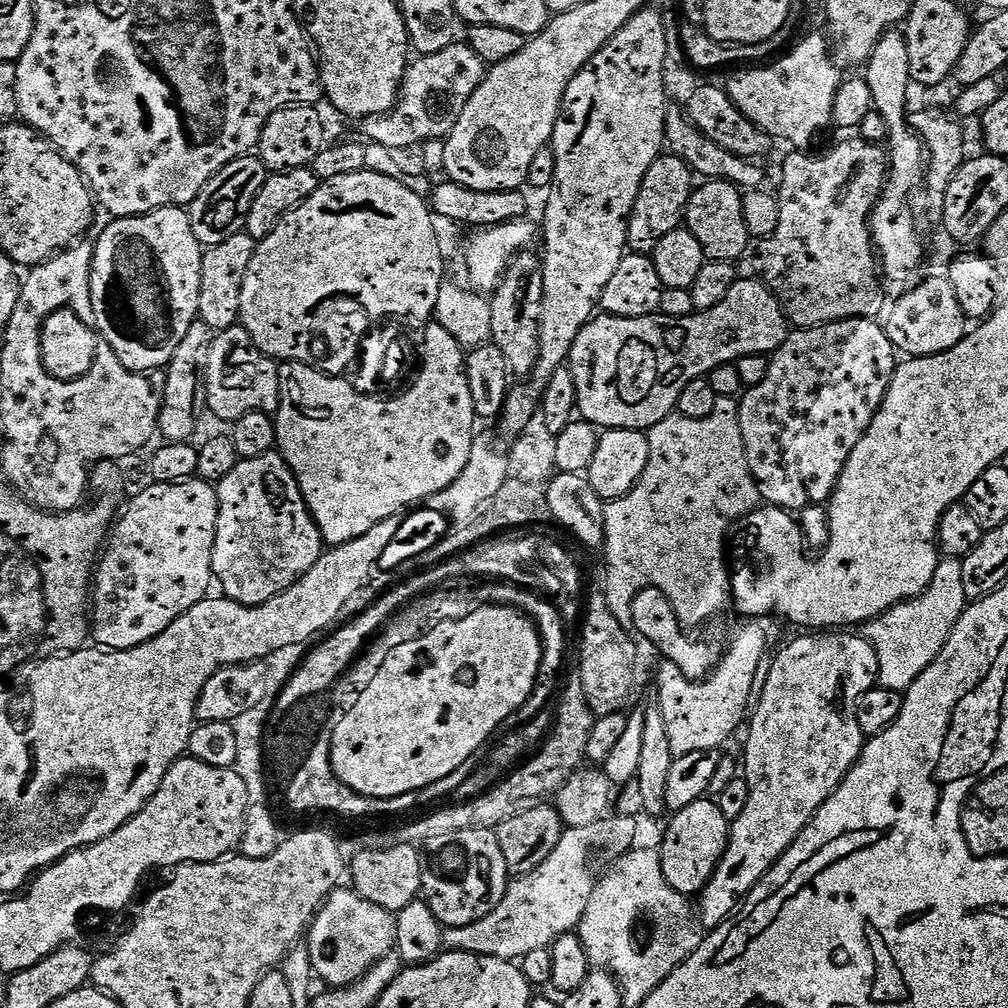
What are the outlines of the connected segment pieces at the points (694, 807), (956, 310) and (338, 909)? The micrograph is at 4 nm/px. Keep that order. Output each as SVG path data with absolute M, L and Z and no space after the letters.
M712 798L690 802L690 806L671 813L670 819L664 841L658 844L660 869L674 891L692 898L703 892L710 882L728 845L730 822L722 814L719 803Z
M947 275L932 276L925 284L911 288L909 287L909 292L893 306L892 313L890 308L887 313L888 321L883 321L883 330L892 345L908 358L933 356L958 346L958 342L962 342L962 338L969 331L970 324L962 306L958 306L954 286L949 282Z
M337 887L335 892L329 894L328 899L320 905L320 911L316 913L306 932L306 947L315 979L317 981L325 980L325 985L329 989L344 988L348 985L355 984L382 957L397 947L396 916L386 911L382 906L378 906L374 902L362 898L351 887L344 887Z

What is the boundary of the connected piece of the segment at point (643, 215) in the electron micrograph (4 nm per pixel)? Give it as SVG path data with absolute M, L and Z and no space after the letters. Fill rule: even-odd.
M662 154L654 166L650 166L638 194L640 208L633 210L636 213L636 224L628 224L628 243L633 253L651 253L658 240L666 234L675 233L679 224L681 227L688 211L688 199L694 191L692 180L692 169L674 155Z

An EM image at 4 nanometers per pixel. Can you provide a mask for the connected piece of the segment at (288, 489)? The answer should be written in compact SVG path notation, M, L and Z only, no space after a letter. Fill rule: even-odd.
M273 450L253 460L241 460L226 478L215 485L218 498L218 526L212 555L212 575L224 587L223 595L240 604L259 606L286 591L292 583L308 573L325 551L324 539L304 501L296 476Z

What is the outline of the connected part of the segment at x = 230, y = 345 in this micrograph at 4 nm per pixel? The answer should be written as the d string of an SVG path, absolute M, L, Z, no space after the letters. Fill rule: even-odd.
M242 326L229 328L212 341L202 392L208 395L209 410L220 420L234 422L251 412L272 414L280 406L280 369L277 361L258 350L247 330Z

